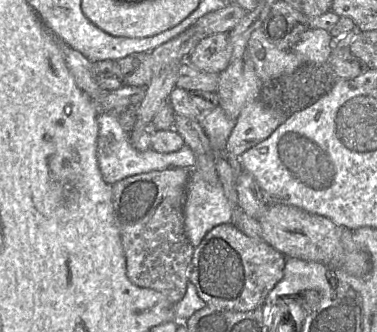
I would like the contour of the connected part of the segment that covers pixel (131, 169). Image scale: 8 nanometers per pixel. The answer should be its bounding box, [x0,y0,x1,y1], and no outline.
[97,112,196,185]

